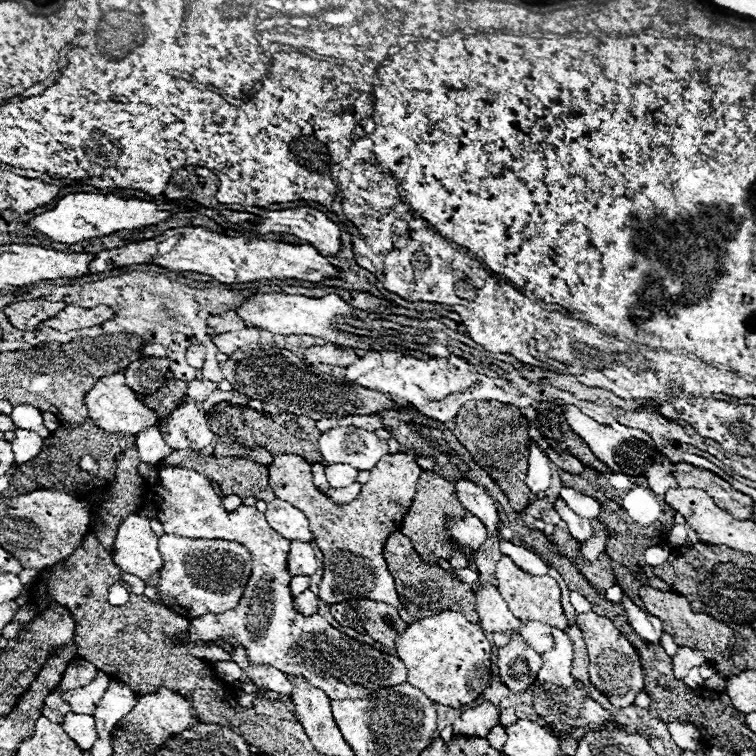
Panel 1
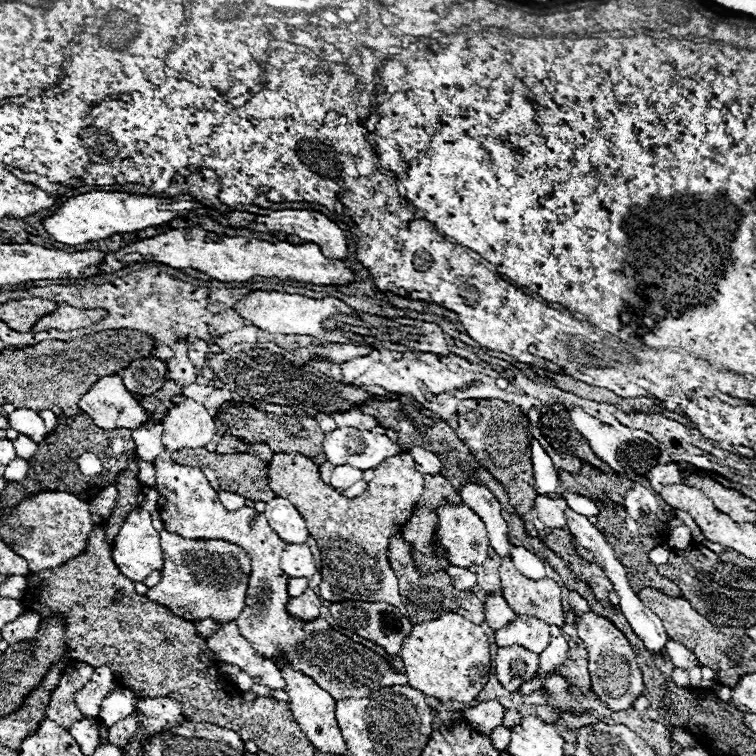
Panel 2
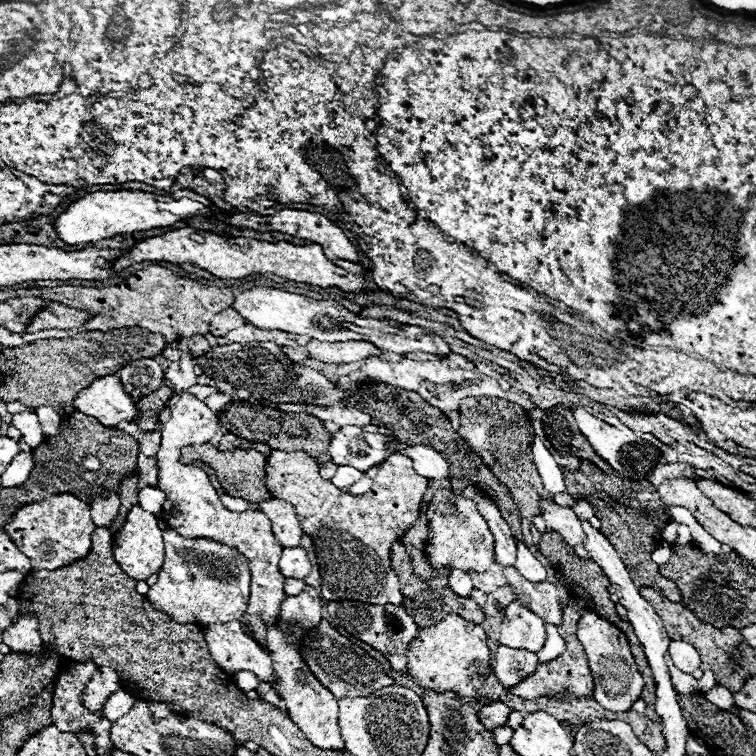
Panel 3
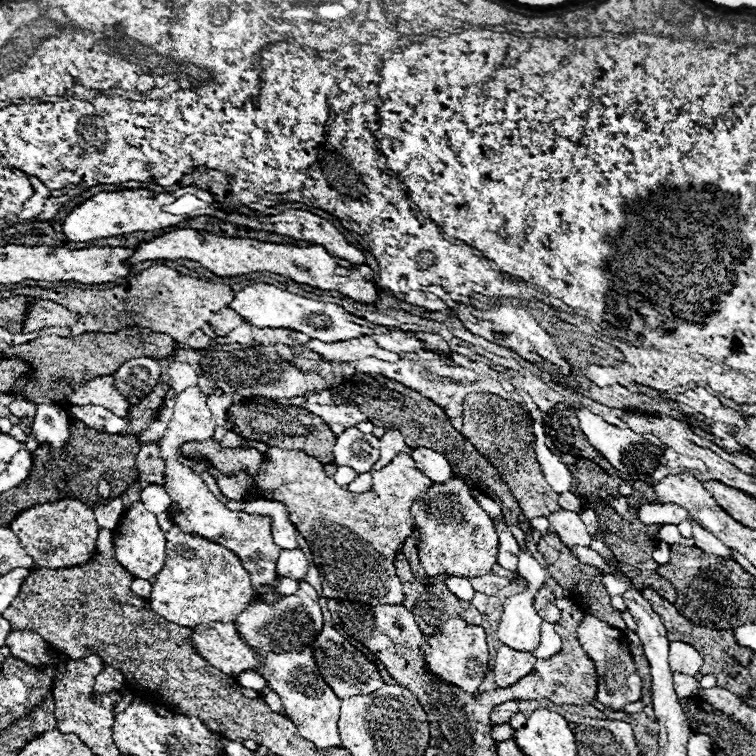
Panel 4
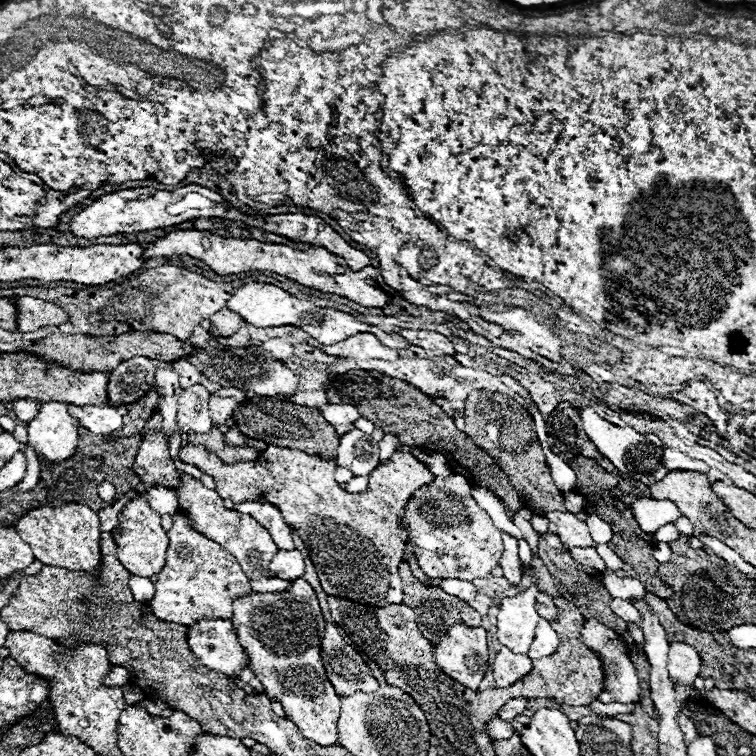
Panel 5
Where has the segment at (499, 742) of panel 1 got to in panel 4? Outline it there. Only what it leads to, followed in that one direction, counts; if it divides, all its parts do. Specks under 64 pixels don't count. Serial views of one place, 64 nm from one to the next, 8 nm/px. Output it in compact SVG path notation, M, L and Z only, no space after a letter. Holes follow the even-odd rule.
M496 724L492 726L492 738L496 742L502 742L502 740L508 740L514 736L514 728L510 724Z

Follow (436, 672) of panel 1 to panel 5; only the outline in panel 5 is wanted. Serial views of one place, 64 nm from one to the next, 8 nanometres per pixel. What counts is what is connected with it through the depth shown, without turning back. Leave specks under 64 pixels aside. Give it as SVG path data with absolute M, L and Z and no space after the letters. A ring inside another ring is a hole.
M454 624L448 628L444 638L438 644L432 644L434 650L434 662L444 670L444 674L456 678L462 686L468 686L468 690L478 690L484 672L488 668L488 646L486 646L486 630L482 626L472 628L464 624Z

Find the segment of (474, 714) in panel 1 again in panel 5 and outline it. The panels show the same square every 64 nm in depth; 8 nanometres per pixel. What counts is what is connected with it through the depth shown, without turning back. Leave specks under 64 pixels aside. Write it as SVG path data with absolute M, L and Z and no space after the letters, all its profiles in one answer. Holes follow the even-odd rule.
M512 698L508 704L504 704L504 706L498 710L498 718L508 718L508 720L516 718L518 714L524 712L526 702L528 702L526 698Z

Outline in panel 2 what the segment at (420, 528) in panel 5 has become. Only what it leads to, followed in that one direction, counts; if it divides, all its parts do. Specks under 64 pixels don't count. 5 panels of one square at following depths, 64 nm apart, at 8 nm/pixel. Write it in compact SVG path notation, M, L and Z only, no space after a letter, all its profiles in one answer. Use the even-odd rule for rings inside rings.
M440 506L440 524L436 530L436 544L446 552L446 560L458 568L482 564L488 550L488 532L480 516L468 506Z

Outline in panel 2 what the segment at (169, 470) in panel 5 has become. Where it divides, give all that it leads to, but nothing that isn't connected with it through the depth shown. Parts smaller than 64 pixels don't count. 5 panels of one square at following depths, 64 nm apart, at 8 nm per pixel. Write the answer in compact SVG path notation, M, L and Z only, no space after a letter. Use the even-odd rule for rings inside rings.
M140 460L138 462L138 478L140 478L142 486L154 486L154 482L156 482L154 466L150 462L146 462L146 460Z

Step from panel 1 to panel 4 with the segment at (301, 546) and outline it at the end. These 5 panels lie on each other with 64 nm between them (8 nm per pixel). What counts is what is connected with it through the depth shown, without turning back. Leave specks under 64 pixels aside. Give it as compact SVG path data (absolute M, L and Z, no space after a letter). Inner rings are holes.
M300 548L294 550L282 550L276 562L276 572L286 578L294 580L304 580L308 574L308 560Z

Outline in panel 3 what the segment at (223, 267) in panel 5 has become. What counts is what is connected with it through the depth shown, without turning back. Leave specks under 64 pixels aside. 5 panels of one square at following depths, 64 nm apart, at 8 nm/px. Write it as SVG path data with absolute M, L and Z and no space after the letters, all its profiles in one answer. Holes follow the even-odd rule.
M180 228L166 232L162 236L146 238L138 242L134 248L126 250L120 258L114 262L114 270L120 272L134 262L144 260L158 260L158 262L170 262L170 264L194 264L206 272L210 272L216 278L228 280L240 280L250 274L276 274L286 280L304 282L320 288L336 286L348 292L362 292L364 274L362 266L348 262L348 260L328 260L322 246L308 244L308 246L294 246L290 242L262 242L254 238L224 238L206 230L194 230L194 228Z

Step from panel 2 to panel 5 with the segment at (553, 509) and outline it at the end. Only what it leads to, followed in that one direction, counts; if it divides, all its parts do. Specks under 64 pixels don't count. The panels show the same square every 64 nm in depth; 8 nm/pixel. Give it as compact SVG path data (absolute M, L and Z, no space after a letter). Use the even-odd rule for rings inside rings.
M548 512L544 516L558 526L558 536L564 542L564 546L568 546L568 548L594 546L590 532L588 532L588 526L582 520L578 520L576 514L572 514L572 512Z

